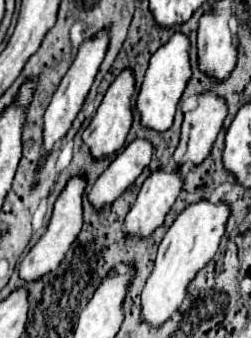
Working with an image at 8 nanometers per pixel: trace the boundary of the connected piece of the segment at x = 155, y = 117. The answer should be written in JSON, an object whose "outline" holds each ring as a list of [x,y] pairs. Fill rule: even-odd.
{"outline":[[[177,31],[165,45],[161,45],[153,53],[153,57],[149,61],[149,69],[145,73],[145,81],[143,81],[139,97],[137,97],[137,109],[141,113],[141,123],[145,127],[157,129],[157,131],[167,131],[173,125],[177,103],[181,99],[181,93],[183,93],[187,81],[191,79],[189,49],[191,49],[189,37],[183,35],[181,31]]]}

